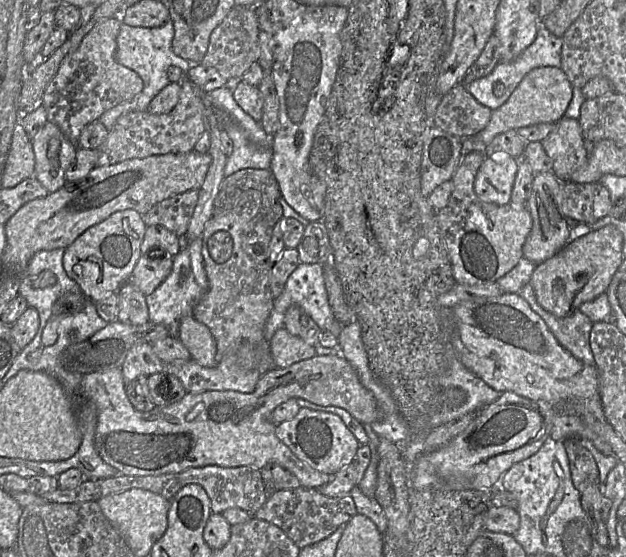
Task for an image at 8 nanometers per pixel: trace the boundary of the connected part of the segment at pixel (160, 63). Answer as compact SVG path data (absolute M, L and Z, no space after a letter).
M170 20L162 26L155 28L130 26L121 21L116 39L117 48L115 58L119 64L133 70L140 76L143 81L143 89L141 93L133 99L108 109L98 118L98 121L102 123L108 131L113 127L119 117L130 112L145 111L147 109L151 100L170 83L167 76L167 70L170 66L177 66L182 69L184 73L192 66L190 61L177 56L173 52L173 37L174 28Z

